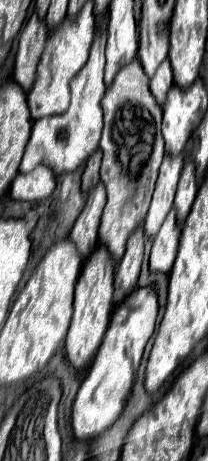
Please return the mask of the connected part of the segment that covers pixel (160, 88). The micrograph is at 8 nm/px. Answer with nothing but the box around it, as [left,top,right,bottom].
[150,59,174,105]

